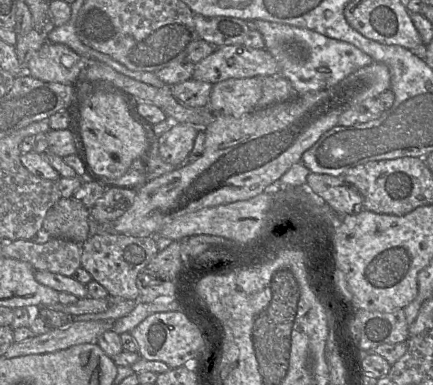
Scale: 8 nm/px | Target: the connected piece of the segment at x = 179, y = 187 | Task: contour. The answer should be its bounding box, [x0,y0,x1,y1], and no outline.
[82,57,390,237]

